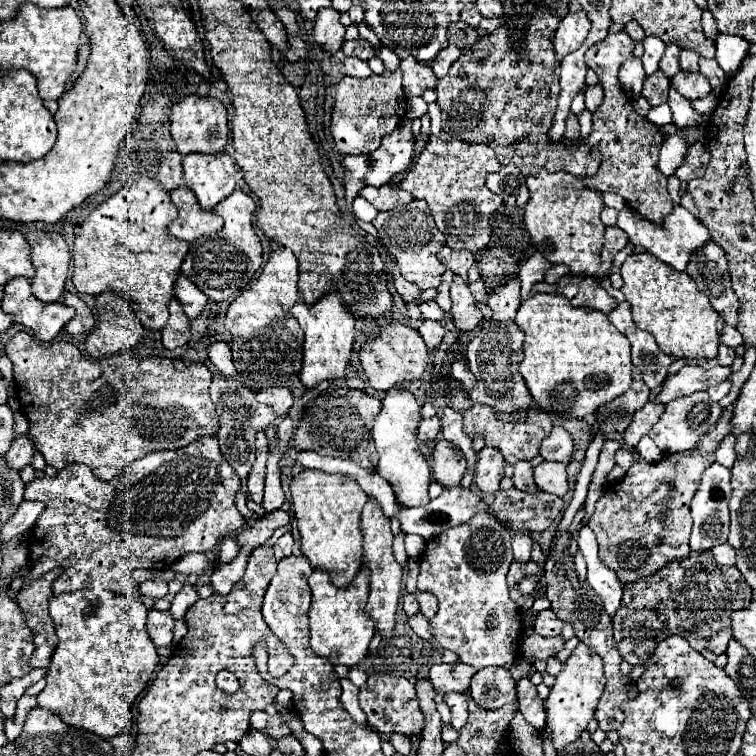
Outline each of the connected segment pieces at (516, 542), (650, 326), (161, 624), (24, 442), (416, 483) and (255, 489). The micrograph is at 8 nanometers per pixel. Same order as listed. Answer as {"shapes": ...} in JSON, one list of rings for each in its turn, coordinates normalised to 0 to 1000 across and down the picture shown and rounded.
{"shapes":[[[[684,704],[679,709],[679,733],[684,743],[700,743],[705,728],[705,714],[697,704]]],[[[835,336],[821,352],[824,381],[829,399],[835,402],[837,423],[843,434],[856,437],[866,444],[872,460],[890,471],[906,476],[922,474],[946,474],[951,458],[951,439],[948,439],[948,421],[946,407],[922,384],[919,370],[909,360],[890,357],[888,352],[866,344],[861,336]]],[[[197,807],[197,820],[194,820],[194,839],[202,847],[205,854],[224,854],[229,847],[229,815],[226,810],[210,810],[210,807]]],[[[33,571],[30,577],[25,577],[25,579],[17,582],[17,587],[15,587],[12,598],[7,601],[7,606],[9,606],[9,614],[12,614],[15,619],[28,622],[30,616],[36,616],[36,614],[44,611],[46,598],[49,598],[49,593],[46,593],[46,587],[41,585],[41,579],[38,579],[36,571]]],[[[515,516],[507,529],[507,540],[504,540],[501,550],[496,553],[496,561],[491,569],[496,593],[501,601],[499,624],[517,640],[517,646],[525,656],[525,664],[538,672],[562,669],[570,664],[570,659],[567,659],[570,616],[567,616],[565,606],[557,601],[557,595],[552,590],[552,579],[549,579],[554,558],[557,558],[554,529],[538,516]]],[[[353,601],[351,603],[340,603],[329,632],[327,632],[327,648],[329,648],[329,659],[340,667],[348,664],[348,643],[351,643],[351,611],[353,611]]]]}

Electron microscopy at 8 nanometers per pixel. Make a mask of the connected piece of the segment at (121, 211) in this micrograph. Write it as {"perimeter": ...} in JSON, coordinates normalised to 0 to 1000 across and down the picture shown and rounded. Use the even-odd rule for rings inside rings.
{"perimeter":[[[205,235],[179,238],[131,270],[110,294],[107,307],[99,315],[94,370],[102,386],[120,392],[144,384],[157,386],[181,399],[184,423],[192,434],[216,437],[224,421],[229,381],[250,331],[247,320],[234,317],[221,307],[221,296],[226,296],[231,286],[231,270]]]}

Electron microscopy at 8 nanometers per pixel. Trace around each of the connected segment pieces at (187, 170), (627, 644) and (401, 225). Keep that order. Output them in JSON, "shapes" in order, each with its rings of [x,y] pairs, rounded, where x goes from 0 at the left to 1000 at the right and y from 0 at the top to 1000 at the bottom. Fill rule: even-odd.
{"shapes":[[[[300,201],[292,204],[245,204],[242,238],[263,265],[269,278],[279,278],[313,246],[313,220]]],[[[914,730],[909,741],[893,741],[861,762],[861,767],[845,767],[845,772],[824,775],[824,794],[811,815],[811,841],[816,860],[835,881],[853,878],[869,852],[888,839],[898,839],[911,847],[914,857],[927,862],[935,873],[946,873],[962,860],[967,839],[967,812],[991,802],[996,794],[993,778],[972,749],[954,749],[943,733]]],[[[546,265],[533,275],[501,280],[493,291],[493,299],[499,302],[512,333],[525,344],[533,368],[549,373],[560,384],[578,381],[583,376],[589,352],[578,344],[578,333],[589,323],[589,312],[581,307],[581,302],[575,302],[570,280],[560,265]]]]}

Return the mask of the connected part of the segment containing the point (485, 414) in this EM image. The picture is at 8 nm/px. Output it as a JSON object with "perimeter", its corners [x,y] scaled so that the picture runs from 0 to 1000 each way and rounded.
{"perimeter":[[[626,532],[623,540],[612,542],[612,569],[615,574],[628,582],[631,577],[636,577],[642,582],[642,590],[652,590],[657,593],[665,606],[673,614],[681,614],[684,608],[702,608],[713,601],[713,590],[718,585],[718,579],[729,571],[731,566],[731,556],[726,553],[726,548],[721,548],[713,540],[697,540],[697,553],[689,556],[663,556],[660,545],[644,534],[636,532]]]}

